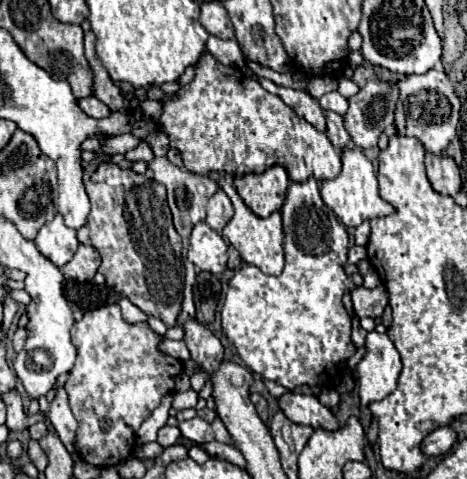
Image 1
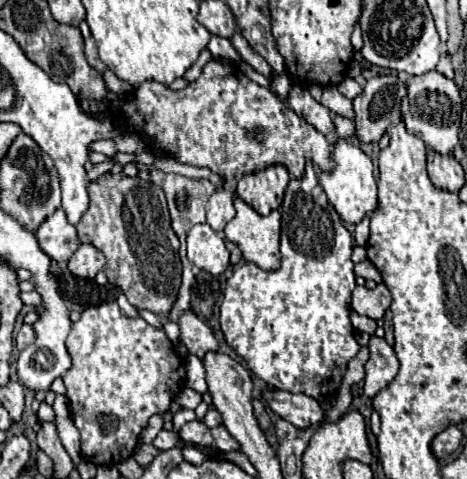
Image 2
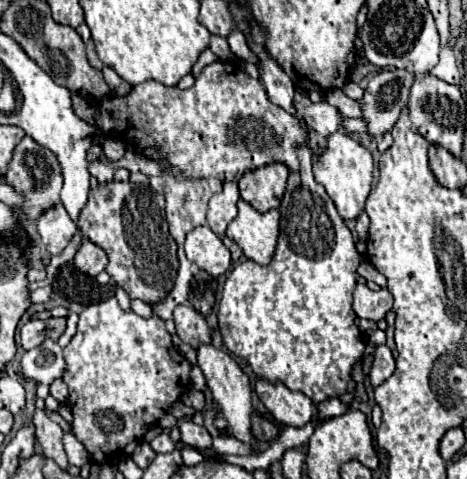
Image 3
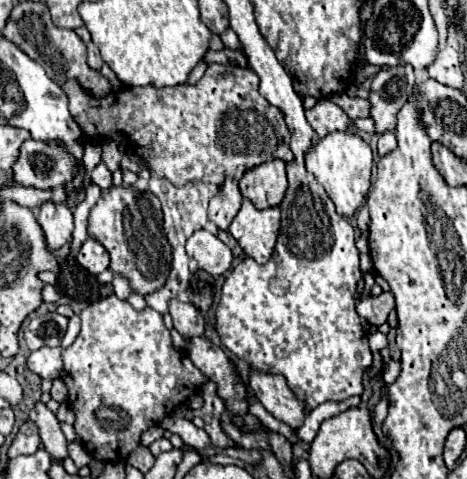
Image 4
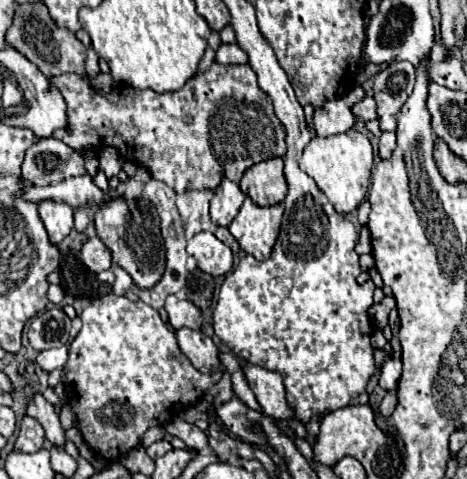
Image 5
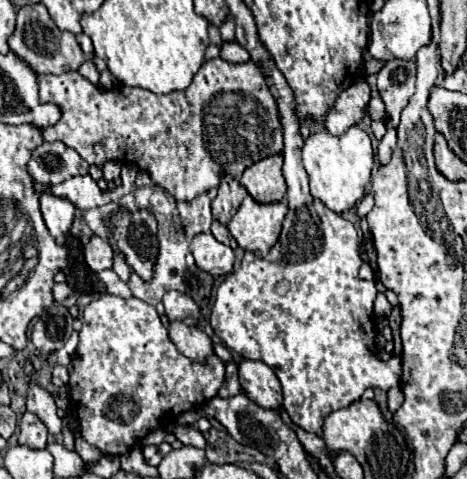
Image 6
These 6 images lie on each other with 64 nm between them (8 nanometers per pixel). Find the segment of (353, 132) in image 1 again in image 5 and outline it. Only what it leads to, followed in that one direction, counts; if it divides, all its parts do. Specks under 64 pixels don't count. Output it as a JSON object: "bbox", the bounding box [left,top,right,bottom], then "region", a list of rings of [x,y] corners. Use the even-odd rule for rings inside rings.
{"bbox":[374,62,414,130],"region":[[[408,62],[390,64],[374,78],[374,100],[380,130],[396,130],[396,114],[414,90],[414,66]]]}

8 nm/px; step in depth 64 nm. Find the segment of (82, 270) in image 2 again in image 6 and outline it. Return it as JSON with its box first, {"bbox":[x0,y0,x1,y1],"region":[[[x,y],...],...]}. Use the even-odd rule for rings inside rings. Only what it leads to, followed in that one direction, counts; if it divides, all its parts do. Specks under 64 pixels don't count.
{"bbox":[84,236,114,272],"region":[[[92,236],[90,242],[84,246],[84,260],[92,272],[102,272],[112,268],[112,256],[114,256],[112,246],[98,236]]]}

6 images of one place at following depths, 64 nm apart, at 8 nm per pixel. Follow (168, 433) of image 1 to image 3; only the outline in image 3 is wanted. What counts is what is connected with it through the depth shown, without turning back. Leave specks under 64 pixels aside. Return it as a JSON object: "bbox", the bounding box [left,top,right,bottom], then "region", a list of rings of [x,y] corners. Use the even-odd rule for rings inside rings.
{"bbox":[150,432,176,452],"region":[[[162,432],[160,436],[156,436],[156,438],[150,442],[150,446],[152,446],[154,452],[172,452],[172,450],[176,448],[176,444],[172,442],[172,438],[170,438],[168,432]]]}

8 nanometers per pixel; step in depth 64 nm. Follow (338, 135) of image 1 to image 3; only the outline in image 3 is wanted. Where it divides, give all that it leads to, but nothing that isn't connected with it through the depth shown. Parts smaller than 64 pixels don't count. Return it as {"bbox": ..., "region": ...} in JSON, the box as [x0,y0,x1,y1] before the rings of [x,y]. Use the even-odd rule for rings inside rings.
{"bbox":[342,118,366,134],"region":[[[342,118],[342,128],[348,134],[362,134],[362,132],[366,132],[362,118],[356,118],[356,120],[354,118]]]}

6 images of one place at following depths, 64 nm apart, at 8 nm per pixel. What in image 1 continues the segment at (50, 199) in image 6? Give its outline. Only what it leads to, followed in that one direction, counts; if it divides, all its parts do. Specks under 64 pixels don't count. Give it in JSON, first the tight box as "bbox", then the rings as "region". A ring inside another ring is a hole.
{"bbox":[34,214,78,268],"region":[[[56,214],[52,222],[48,222],[44,228],[40,228],[34,242],[36,242],[36,248],[40,250],[40,254],[46,256],[58,268],[62,268],[66,262],[70,262],[70,258],[74,256],[74,252],[78,248],[76,230],[68,228],[60,214]]]}

